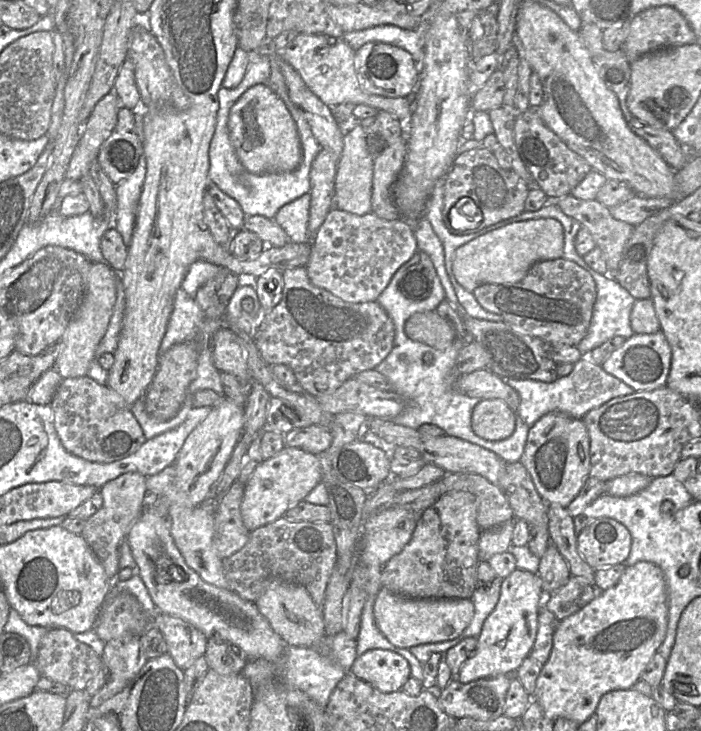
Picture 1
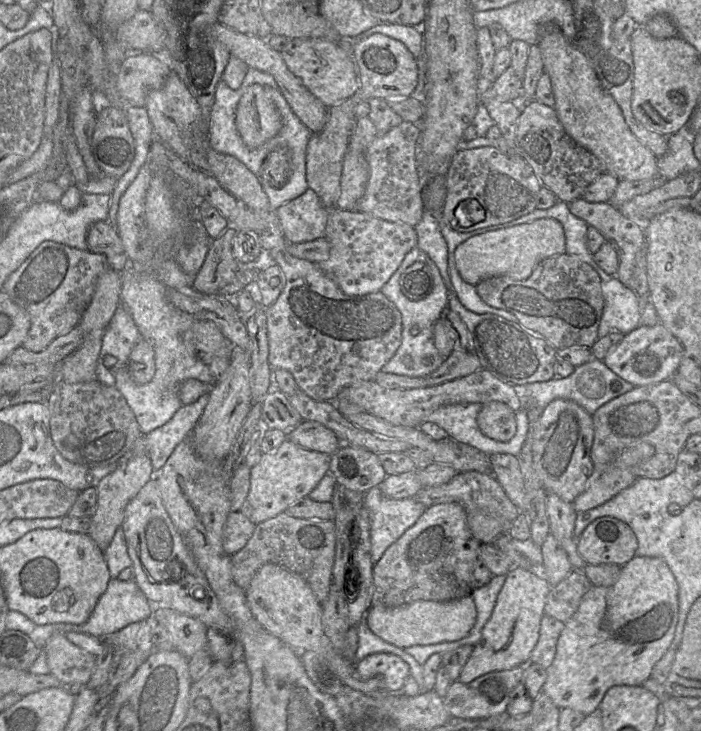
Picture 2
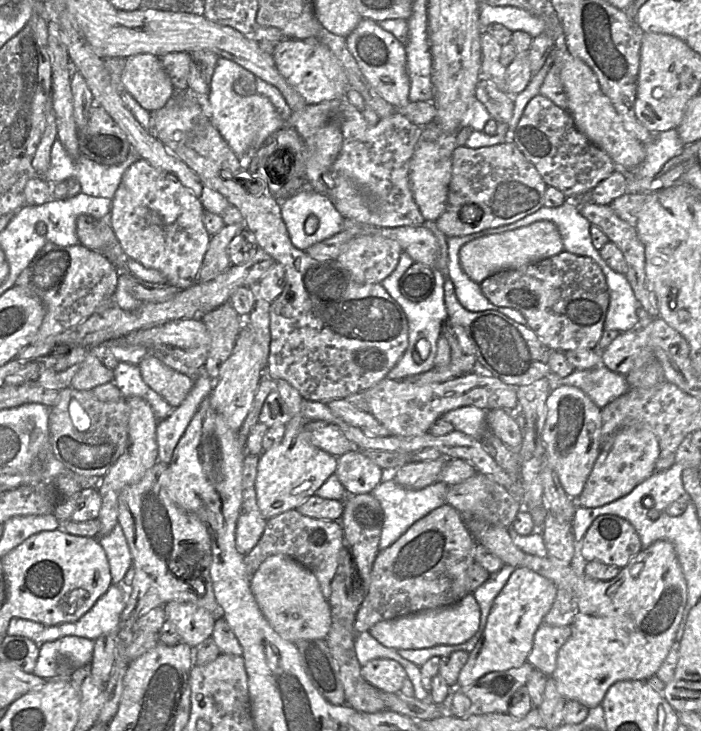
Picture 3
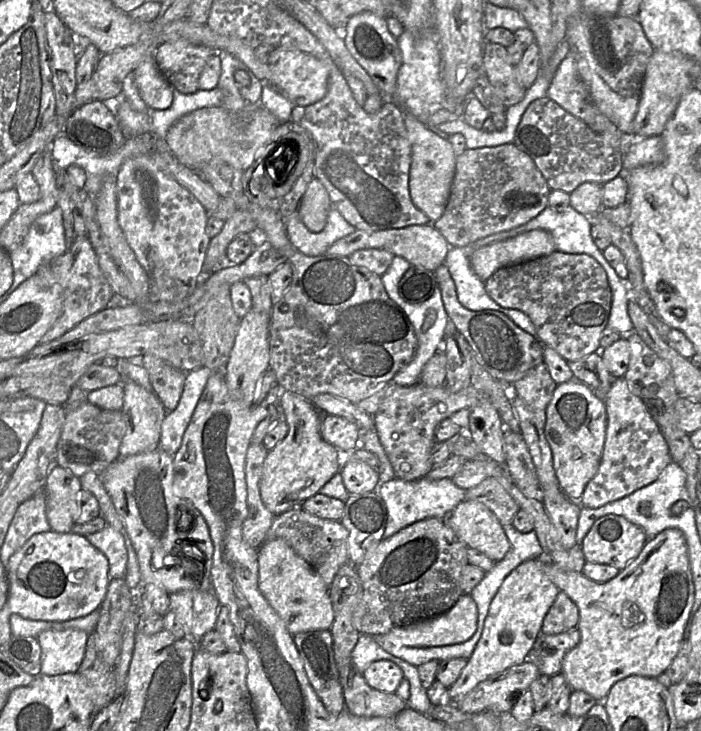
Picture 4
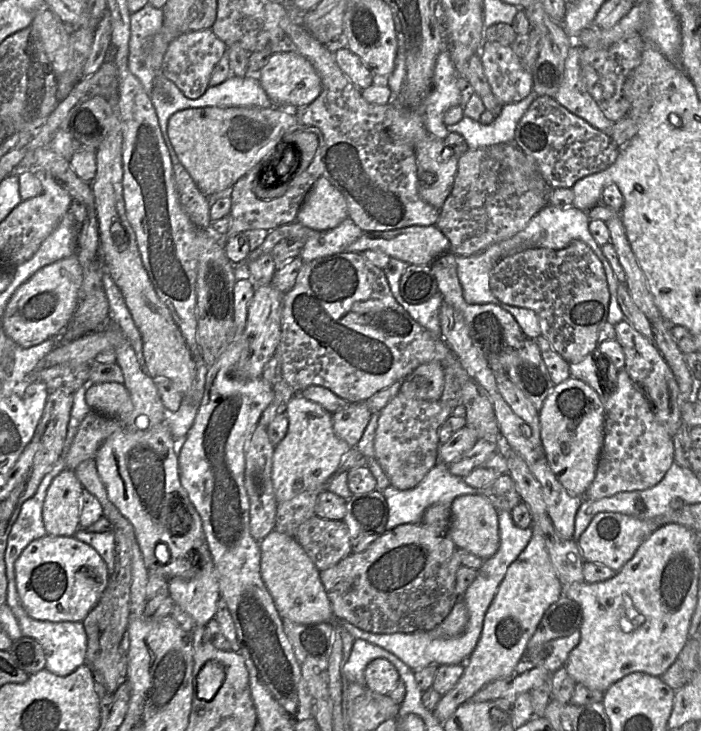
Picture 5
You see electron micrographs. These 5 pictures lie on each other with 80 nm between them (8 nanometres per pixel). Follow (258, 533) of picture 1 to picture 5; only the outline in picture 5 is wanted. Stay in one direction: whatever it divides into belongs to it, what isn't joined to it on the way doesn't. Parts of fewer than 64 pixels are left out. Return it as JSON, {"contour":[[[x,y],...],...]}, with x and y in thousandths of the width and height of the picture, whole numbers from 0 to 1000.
{"contour":[[[449,705],[424,722],[419,737],[455,781],[479,773],[501,758],[498,725],[489,711]]]}

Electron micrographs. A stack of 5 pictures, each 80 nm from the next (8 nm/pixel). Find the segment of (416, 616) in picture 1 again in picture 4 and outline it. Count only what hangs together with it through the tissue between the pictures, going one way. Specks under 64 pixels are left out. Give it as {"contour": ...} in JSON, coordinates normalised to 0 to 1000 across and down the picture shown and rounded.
{"contour":[[[670,813],[659,814],[638,837],[576,856],[563,858],[549,867],[549,874],[565,884],[622,885],[665,878],[678,866],[682,851],[682,834]]]}

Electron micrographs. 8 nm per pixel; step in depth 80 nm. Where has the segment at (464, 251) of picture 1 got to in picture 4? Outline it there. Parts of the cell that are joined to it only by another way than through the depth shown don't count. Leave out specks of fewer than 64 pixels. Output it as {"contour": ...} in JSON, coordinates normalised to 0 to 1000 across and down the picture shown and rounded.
{"contour":[[[763,313],[683,339],[672,349],[670,361],[692,386],[713,367],[779,350],[792,342],[785,319]]]}

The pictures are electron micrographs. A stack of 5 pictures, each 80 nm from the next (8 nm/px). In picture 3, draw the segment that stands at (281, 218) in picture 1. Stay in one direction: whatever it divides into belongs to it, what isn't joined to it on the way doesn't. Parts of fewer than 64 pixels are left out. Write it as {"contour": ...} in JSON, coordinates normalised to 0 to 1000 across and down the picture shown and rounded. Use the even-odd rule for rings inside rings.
{"contour":[[[432,257],[399,278],[401,295],[417,334],[435,343],[442,337],[485,319],[491,313],[491,297],[471,271],[442,257]],[[448,294],[455,302],[448,320],[438,320],[435,301]]]}

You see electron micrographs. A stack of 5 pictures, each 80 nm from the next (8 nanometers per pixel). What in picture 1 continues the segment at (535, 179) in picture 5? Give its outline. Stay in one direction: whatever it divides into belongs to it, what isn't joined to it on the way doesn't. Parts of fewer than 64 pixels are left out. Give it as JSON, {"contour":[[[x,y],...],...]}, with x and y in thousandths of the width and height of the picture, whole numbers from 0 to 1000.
{"contour":[[[679,202],[673,205],[663,207],[650,213],[645,230],[633,244],[633,285],[632,295],[633,300],[642,309],[642,289],[650,276],[659,269],[673,271],[682,283],[688,287],[689,300],[682,305],[675,305],[676,313],[669,317],[655,317],[655,319],[672,319],[682,316],[695,309],[722,301],[725,298],[733,297],[749,289],[749,274],[752,271],[756,254],[730,231],[719,233],[713,228],[703,207],[693,202]]]}

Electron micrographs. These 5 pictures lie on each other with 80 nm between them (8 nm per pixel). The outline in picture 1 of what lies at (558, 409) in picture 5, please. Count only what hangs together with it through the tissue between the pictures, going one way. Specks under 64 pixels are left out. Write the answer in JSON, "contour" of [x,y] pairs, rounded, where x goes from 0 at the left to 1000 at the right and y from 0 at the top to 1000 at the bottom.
{"contour":[[[787,564],[756,584],[742,632],[780,689],[792,688],[807,695],[827,673],[842,653],[840,611],[840,595],[830,573]]]}

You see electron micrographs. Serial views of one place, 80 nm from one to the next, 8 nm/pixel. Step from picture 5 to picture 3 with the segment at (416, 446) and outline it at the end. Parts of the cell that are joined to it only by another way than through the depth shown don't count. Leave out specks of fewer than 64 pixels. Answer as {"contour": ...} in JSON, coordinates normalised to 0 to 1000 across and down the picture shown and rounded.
{"contour":[[[679,506],[655,516],[641,518],[632,524],[612,524],[593,527],[583,520],[559,520],[548,517],[526,532],[514,536],[519,540],[528,565],[556,592],[556,596],[595,596],[612,591],[613,584],[631,570],[632,566],[662,555],[676,555],[689,561],[719,560],[732,568],[739,562],[739,544],[736,531],[718,524],[708,516]]]}

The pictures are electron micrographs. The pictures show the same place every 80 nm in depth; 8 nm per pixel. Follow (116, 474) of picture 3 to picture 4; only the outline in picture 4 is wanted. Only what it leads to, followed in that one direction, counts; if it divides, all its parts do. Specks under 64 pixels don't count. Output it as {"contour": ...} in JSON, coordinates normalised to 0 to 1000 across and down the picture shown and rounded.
{"contour":[[[178,518],[174,528],[183,585],[171,610],[171,627],[227,613],[237,560],[218,535]]]}

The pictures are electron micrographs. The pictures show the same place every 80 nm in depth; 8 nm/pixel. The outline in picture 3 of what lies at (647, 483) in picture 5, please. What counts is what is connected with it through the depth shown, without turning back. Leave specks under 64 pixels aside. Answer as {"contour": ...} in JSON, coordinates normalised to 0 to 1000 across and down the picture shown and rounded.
{"contour":[[[903,584],[884,588],[873,605],[860,610],[822,691],[846,696],[892,680],[934,647],[940,622],[940,606],[929,588]]]}

